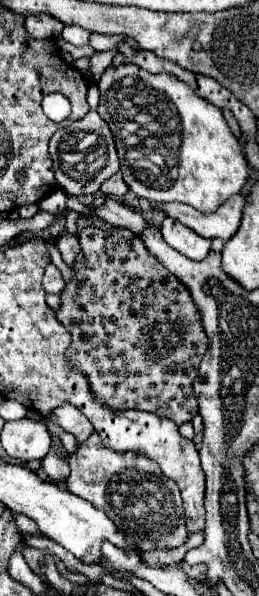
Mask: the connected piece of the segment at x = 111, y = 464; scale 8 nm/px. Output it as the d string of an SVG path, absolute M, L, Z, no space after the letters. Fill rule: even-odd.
M94 432L80 444L78 454L68 456L68 464L70 476L66 478L64 488L104 510L108 518L116 522L116 528L124 538L136 544L138 550L176 548L186 542L188 530L180 490L174 480L158 470L156 462L136 452L110 450L100 442L100 434Z

